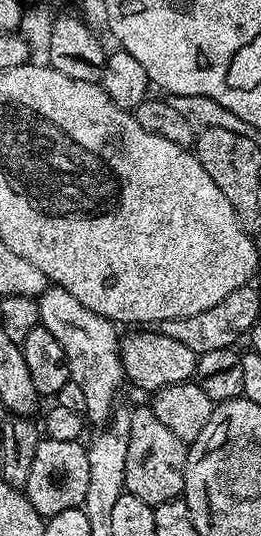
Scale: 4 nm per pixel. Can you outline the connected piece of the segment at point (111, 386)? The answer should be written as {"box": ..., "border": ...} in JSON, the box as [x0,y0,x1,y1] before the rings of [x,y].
{"box":[38,285,125,423],"border":[[[49,285],[38,301],[40,325],[54,335],[58,344],[62,344],[62,352],[66,352],[68,361],[69,379],[78,384],[78,388],[82,388],[82,397],[86,399],[83,413],[87,421],[107,423],[117,405],[116,393],[120,390],[120,382],[125,381],[124,369],[120,363],[121,335],[116,334],[117,327],[109,318],[98,316],[98,312],[90,312],[86,304],[81,304],[61,286]]]}

